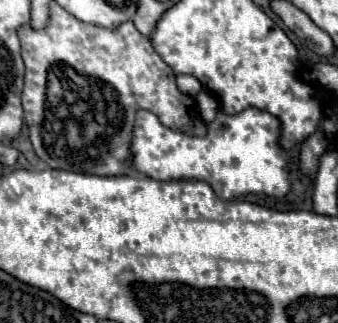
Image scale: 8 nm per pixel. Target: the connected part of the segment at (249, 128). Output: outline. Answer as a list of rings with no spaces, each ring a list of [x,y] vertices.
[[[246,108],[240,114],[228,116],[218,112],[218,116],[208,124],[208,136],[196,138],[182,132],[174,132],[160,124],[152,112],[138,112],[134,136],[132,136],[132,168],[148,174],[154,180],[202,180],[210,184],[218,198],[232,200],[244,194],[268,194],[282,198],[290,190],[290,172],[286,170],[288,152],[278,146],[280,124],[278,120],[258,108]]]

